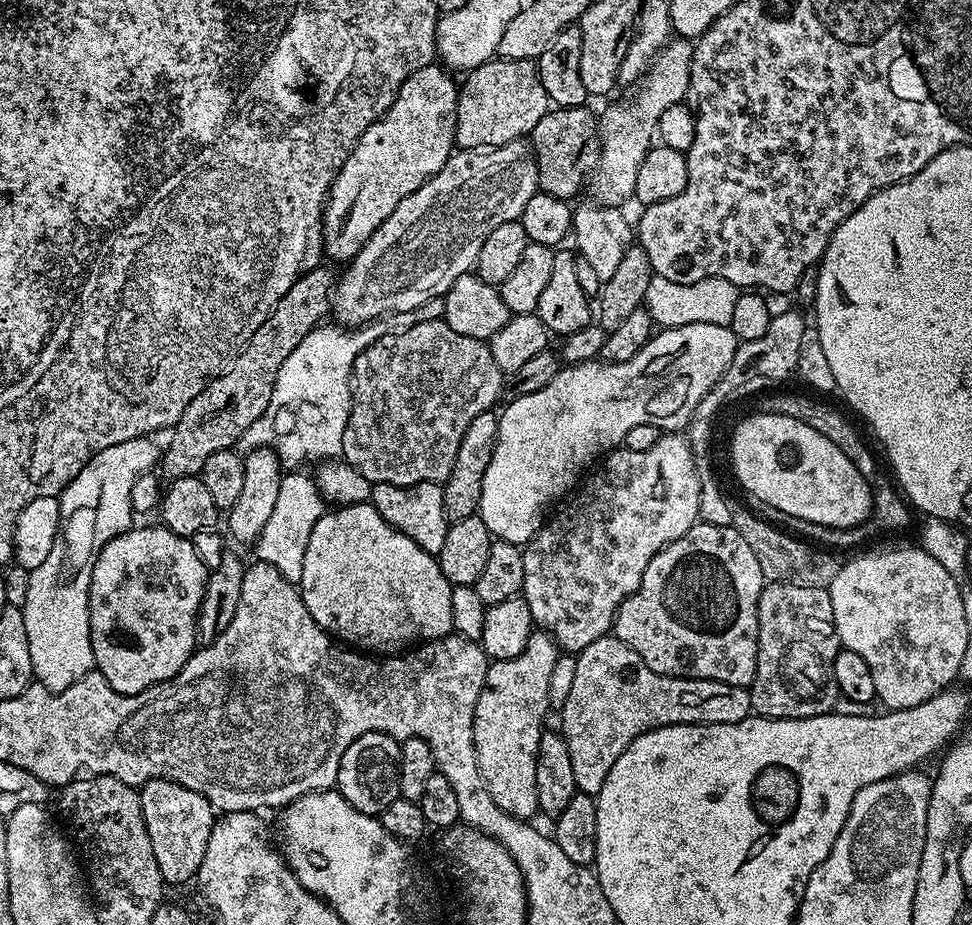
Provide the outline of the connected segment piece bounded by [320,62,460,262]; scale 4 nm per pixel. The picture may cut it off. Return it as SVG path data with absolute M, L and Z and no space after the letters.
M439 63L422 66L402 82L402 90L398 90L394 102L356 139L354 150L337 172L324 205L320 234L324 236L326 252L332 259L341 262L352 260L374 230L394 214L394 206L398 206L402 198L410 198L418 186L434 178L452 157L457 147L455 126L460 98L460 89L457 81L452 81L452 76L453 73Z

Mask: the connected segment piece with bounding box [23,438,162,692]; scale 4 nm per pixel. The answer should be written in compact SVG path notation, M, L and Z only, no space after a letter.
M141 438L131 440L130 442L118 442L114 446L106 446L106 450L102 450L98 454L94 454L94 458L90 458L90 462L86 462L86 466L82 466L82 470L73 478L71 482L64 487L58 499L60 502L60 535L57 536L54 546L50 550L46 562L42 562L42 566L31 569L30 571L30 590L26 593L26 602L24 603L24 621L26 622L26 638L30 642L30 662L32 663L32 674L35 683L46 686L46 690L51 692L61 692L70 686L74 686L74 682L82 679L87 672L93 671L96 667L96 659L94 658L94 650L90 642L90 610L88 609L88 591L90 590L90 582L92 581L92 571L94 570L94 562L98 558L98 554L106 546L106 542L113 540L118 534L128 531L134 524L134 513L130 506L130 486L134 486L134 482L144 472L153 471L157 467L158 461L161 459L162 452L152 438Z

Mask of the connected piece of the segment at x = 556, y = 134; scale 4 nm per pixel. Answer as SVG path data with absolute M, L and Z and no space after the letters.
M553 107L534 126L530 133L530 143L532 153L536 155L536 165L538 166L538 178L540 179L539 191L546 194L554 194L554 198L562 198L571 201L572 196L580 192L580 187L585 187L586 178L591 177L596 171L596 164L600 161L600 125L597 113L591 112L591 107L583 108L557 108Z

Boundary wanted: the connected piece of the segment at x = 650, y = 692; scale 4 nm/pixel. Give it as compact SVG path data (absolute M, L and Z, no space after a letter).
M609 634L590 642L576 656L574 682L570 698L559 709L558 728L570 750L577 792L596 797L602 790L602 782L606 782L606 774L610 774L610 766L618 762L622 750L643 732L675 724L742 722L751 715L748 689L713 680L663 676L650 670L626 642Z

